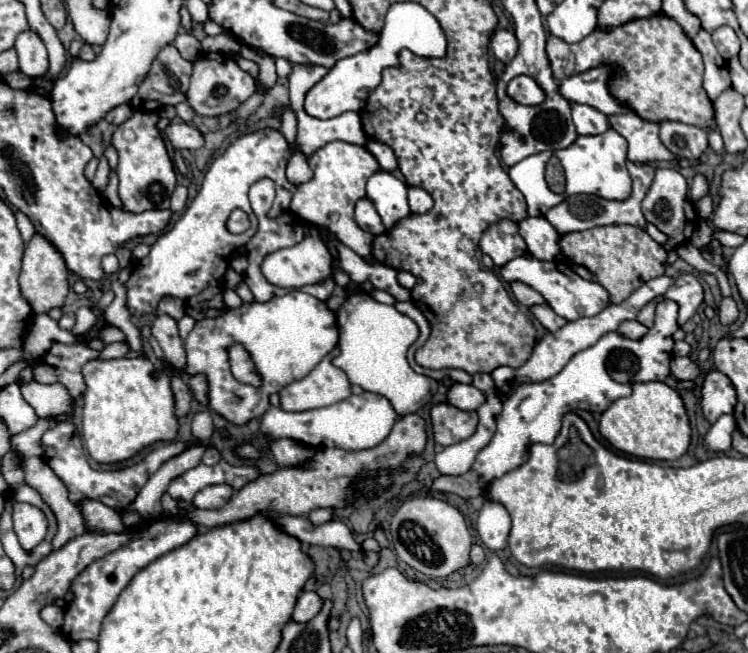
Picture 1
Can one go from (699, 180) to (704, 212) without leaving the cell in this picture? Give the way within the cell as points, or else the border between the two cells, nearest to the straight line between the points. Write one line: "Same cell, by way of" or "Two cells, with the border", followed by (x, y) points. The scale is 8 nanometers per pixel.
Two cells, with the border (692, 203), (696, 203), (696, 201), (698, 201), (698, 199), (701, 199), (705, 195), (705, 192), (707, 191)

